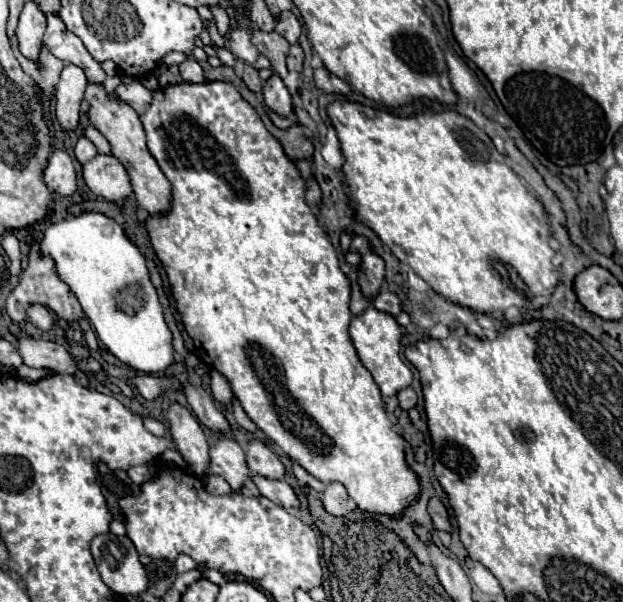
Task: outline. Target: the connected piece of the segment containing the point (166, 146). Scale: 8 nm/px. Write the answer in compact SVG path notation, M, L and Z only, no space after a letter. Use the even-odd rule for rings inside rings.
M221 81L211 83L179 83L169 87L159 87L153 93L153 103L147 113L141 115L141 123L145 127L147 135L147 147L151 155L157 159L161 171L167 175L167 179L173 185L173 205L167 215L161 217L149 217L145 223L151 245L157 253L157 257L163 261L169 283L173 287L173 295L177 301L177 311L181 313L181 321L185 325L185 331L195 343L195 353L215 371L225 375L231 383L231 389L239 403L243 405L245 413L255 421L255 425L271 439L275 441L283 453L287 453L293 461L297 461L305 471L309 471L313 477L317 477L323 483L339 481L349 497L359 505L359 509L375 515L387 515L391 519L397 519L403 515L403 511L413 505L419 499L421 493L421 479L417 473L413 473L405 459L405 441L403 437L393 429L393 421L389 413L385 411L385 403L381 397L381 391L373 379L373 375L367 371L367 367L359 361L357 351L349 337L349 297L351 297L351 281L349 277L339 269L337 253L327 239L327 233L323 227L319 227L315 215L311 213L309 205L305 203L305 181L295 167L295 163L285 155L283 145L279 139L275 139L267 127L263 125L261 117L249 105L239 91Z

